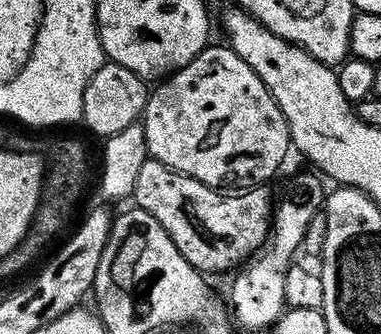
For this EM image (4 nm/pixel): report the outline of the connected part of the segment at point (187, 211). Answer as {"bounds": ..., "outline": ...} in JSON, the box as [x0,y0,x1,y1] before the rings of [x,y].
{"bounds":[132,156,272,272],"outline":[[[149,156],[144,164],[140,164],[132,202],[137,209],[148,212],[148,216],[168,232],[180,256],[184,256],[184,260],[199,272],[241,267],[266,245],[272,229],[272,202],[270,206],[270,194],[266,188],[226,193],[176,172]]]}

